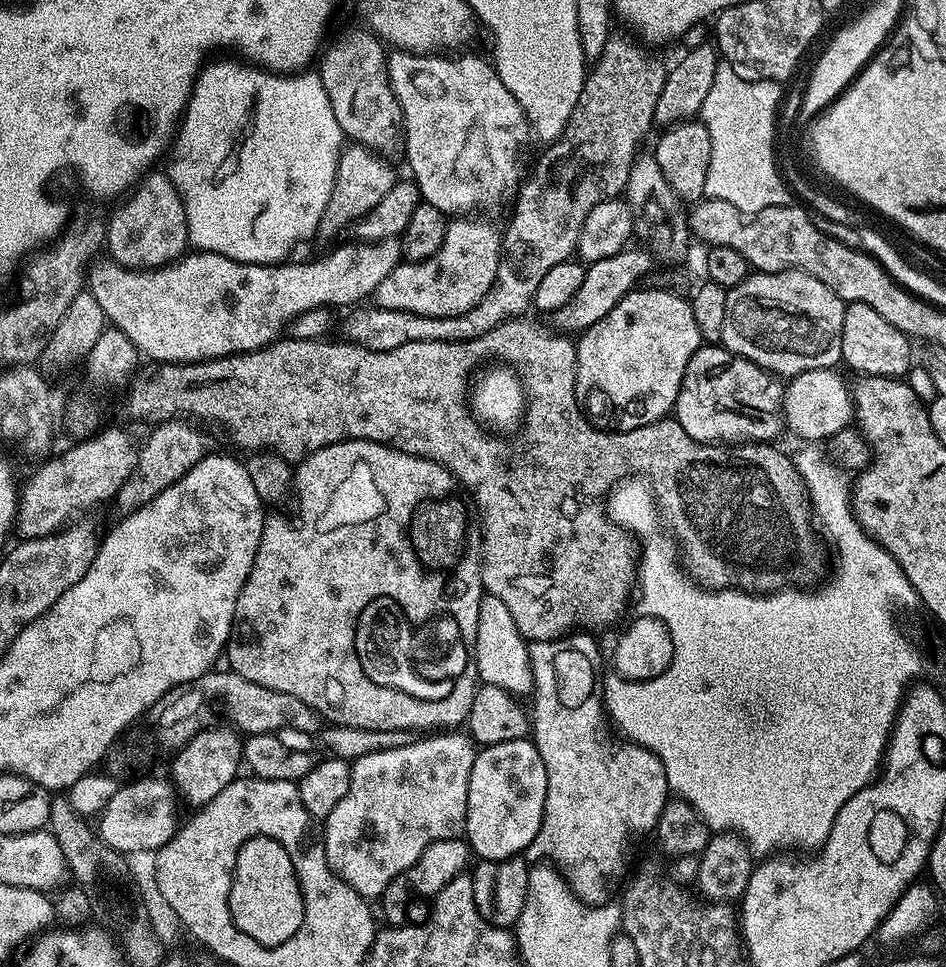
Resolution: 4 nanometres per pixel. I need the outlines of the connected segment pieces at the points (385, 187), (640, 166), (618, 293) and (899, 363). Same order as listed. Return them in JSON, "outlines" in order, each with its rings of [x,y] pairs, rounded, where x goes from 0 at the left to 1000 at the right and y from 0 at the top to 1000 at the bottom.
{"outlines":[[[[368,151],[360,156],[357,176],[353,184],[353,196],[340,221],[337,247],[351,248],[358,240],[366,239],[368,235],[371,237],[385,223],[391,221],[395,213],[403,209],[420,188],[421,179],[410,170],[413,169],[407,168],[389,153]]],[[[673,160],[671,168],[666,172],[666,184],[664,191],[660,193],[659,202],[668,218],[668,238],[671,247],[677,247],[675,251],[695,270],[715,271],[710,269],[721,268],[727,261],[727,248],[729,249],[727,222],[719,204],[712,201],[712,196],[708,196],[708,188],[704,188],[700,181],[692,160]]],[[[665,255],[645,267],[636,267],[636,271],[621,274],[615,296],[611,296],[611,304],[607,304],[607,308],[603,308],[598,316],[581,324],[582,338],[589,344],[612,345],[628,337],[628,333],[636,333],[636,329],[641,329],[641,325],[645,325],[645,321],[649,321],[653,312],[658,312],[662,303],[669,301],[690,280],[690,266],[684,260],[671,255]]],[[[906,310],[893,313],[890,329],[889,373],[903,381],[907,387],[916,389],[959,390],[960,382],[966,376],[965,353],[949,337],[941,337],[932,325],[927,325],[915,312]]]]}

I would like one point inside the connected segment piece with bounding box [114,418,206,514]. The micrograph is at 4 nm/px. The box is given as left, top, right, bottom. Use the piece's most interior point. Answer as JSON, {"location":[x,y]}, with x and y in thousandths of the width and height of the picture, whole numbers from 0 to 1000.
{"location":[183,463]}

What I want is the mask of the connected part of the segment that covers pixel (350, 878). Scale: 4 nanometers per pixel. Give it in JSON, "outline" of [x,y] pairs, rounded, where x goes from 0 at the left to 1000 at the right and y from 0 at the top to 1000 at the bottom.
{"outline":[[[487,759],[487,761],[457,761],[453,765],[441,763],[436,769],[421,771],[421,776],[404,776],[395,780],[387,780],[383,784],[371,787],[370,817],[366,817],[366,822],[363,823],[362,829],[357,829],[357,834],[353,834],[353,838],[349,838],[346,848],[341,849],[340,852],[340,856],[342,856],[342,865],[340,860],[342,882],[347,888],[347,893],[353,900],[353,904],[357,904],[357,908],[362,908],[362,912],[366,912],[371,918],[378,920],[381,927],[401,929],[405,927],[410,913],[416,908],[421,908],[421,904],[425,904],[433,896],[438,896],[438,891],[442,891],[446,879],[450,879],[450,875],[455,875],[455,871],[460,869],[481,869],[489,866],[492,863],[490,855],[493,854],[497,796],[501,792],[501,784],[504,777],[504,770],[499,762],[494,759]]]}

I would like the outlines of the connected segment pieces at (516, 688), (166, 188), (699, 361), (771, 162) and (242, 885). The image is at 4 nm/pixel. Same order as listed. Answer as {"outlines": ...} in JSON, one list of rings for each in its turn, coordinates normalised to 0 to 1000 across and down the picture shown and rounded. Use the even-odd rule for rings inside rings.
{"outlines":[[[[512,615],[505,627],[505,651],[501,660],[501,680],[503,681],[503,698],[513,707],[531,709],[548,722],[554,722],[562,715],[562,690],[558,684],[559,663],[543,647],[543,638],[539,636],[539,630],[531,624],[531,618]]],[[[161,176],[134,200],[131,212],[113,224],[112,261],[131,277],[164,279],[185,273],[200,260],[197,217],[184,188],[172,177]]],[[[742,358],[729,370],[712,423],[712,432],[735,455],[770,457],[775,453],[794,453],[799,457],[816,457],[830,442],[827,429],[830,398],[786,368],[777,368],[764,358]]],[[[758,65],[755,85],[746,96],[746,105],[742,105],[738,121],[739,127],[744,128],[751,137],[751,176],[746,180],[744,193],[747,206],[772,209],[772,213],[780,213],[780,217],[788,221],[834,210],[835,194],[822,177],[822,161],[818,156],[818,146],[822,141],[820,111],[825,108],[825,91],[826,88],[819,83],[790,83],[776,77],[776,68]]],[[[270,865],[255,875],[245,900],[241,936],[247,958],[277,978],[289,980],[315,966],[321,948],[321,926],[317,922],[311,891],[298,871],[284,865]]]]}

